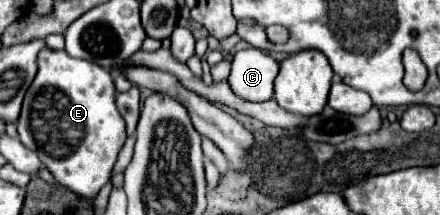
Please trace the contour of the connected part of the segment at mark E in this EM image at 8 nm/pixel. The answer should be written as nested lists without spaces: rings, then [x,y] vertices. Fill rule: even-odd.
[[[41,50],[39,72],[29,86],[21,116],[17,120],[19,140],[37,150],[41,164],[69,190],[95,198],[109,182],[117,154],[127,138],[125,120],[115,106],[115,84],[111,72],[89,60],[71,58],[55,50]]]

